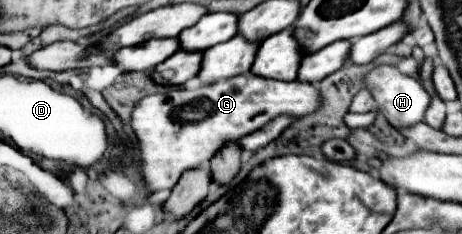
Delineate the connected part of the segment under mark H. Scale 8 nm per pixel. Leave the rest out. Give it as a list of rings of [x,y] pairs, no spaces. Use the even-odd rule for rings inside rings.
[[[380,65],[380,67],[372,69],[366,75],[364,87],[368,87],[372,91],[372,95],[376,99],[376,107],[388,119],[388,123],[392,127],[398,127],[398,129],[406,129],[406,127],[412,127],[416,123],[422,123],[424,113],[432,103],[430,93],[416,79],[410,79],[408,75],[400,73],[396,67],[390,67],[390,65]]]

